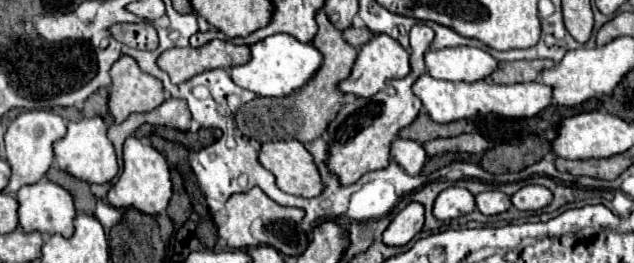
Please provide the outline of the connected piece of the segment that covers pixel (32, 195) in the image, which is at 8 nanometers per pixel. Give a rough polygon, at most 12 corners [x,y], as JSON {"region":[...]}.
{"region":[[22,186],[18,222],[24,232],[74,232],[74,202],[62,186]]}

